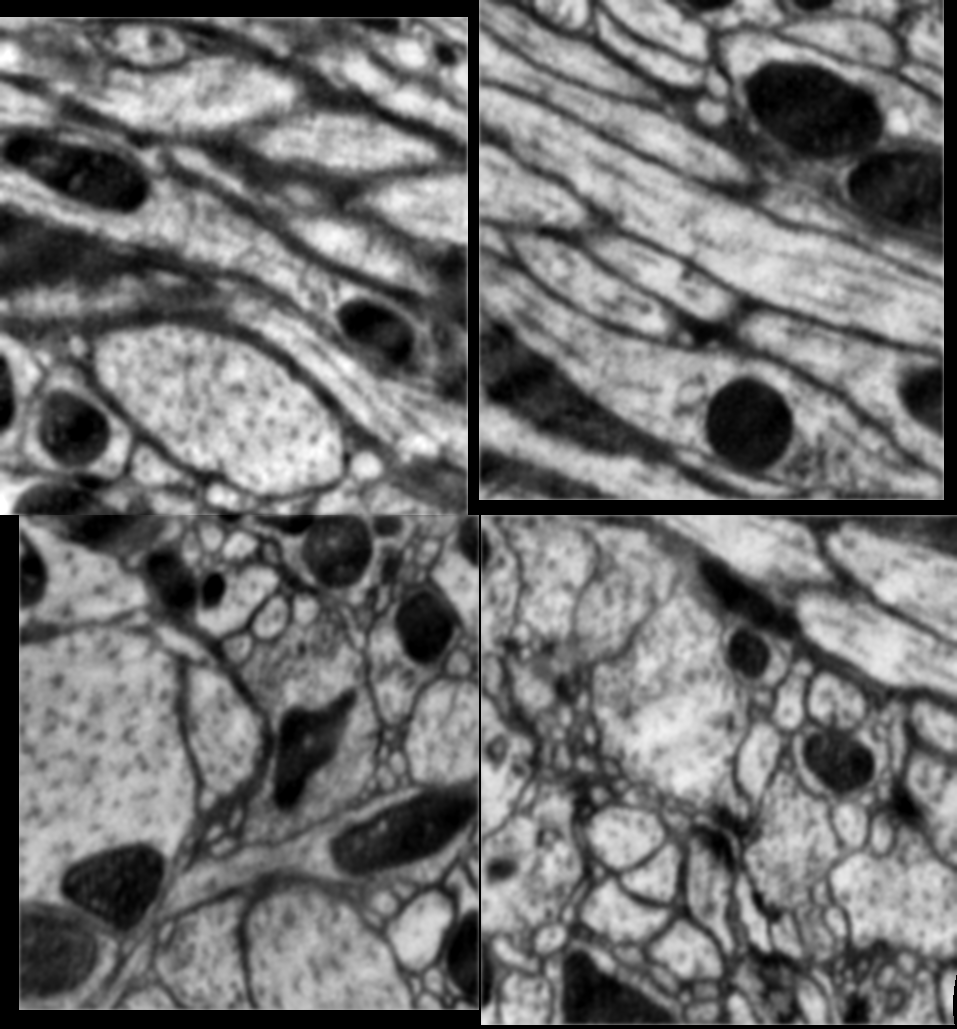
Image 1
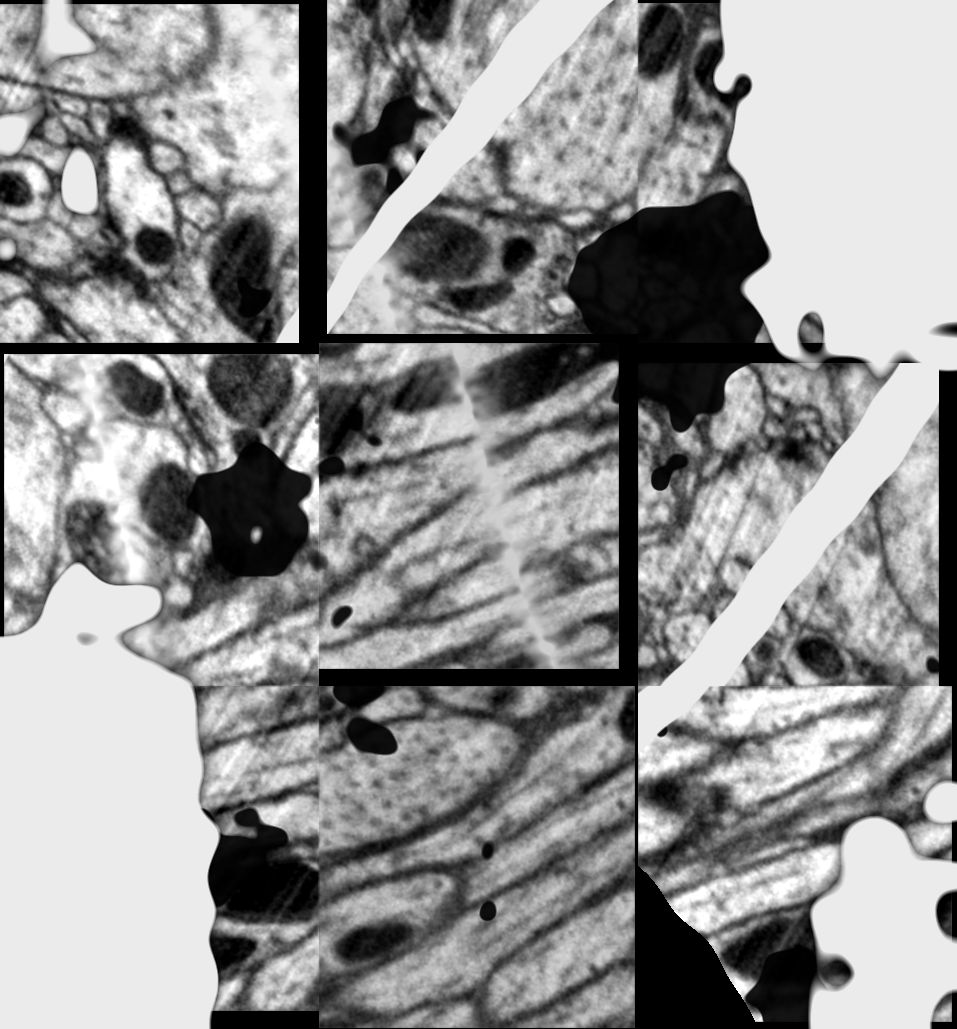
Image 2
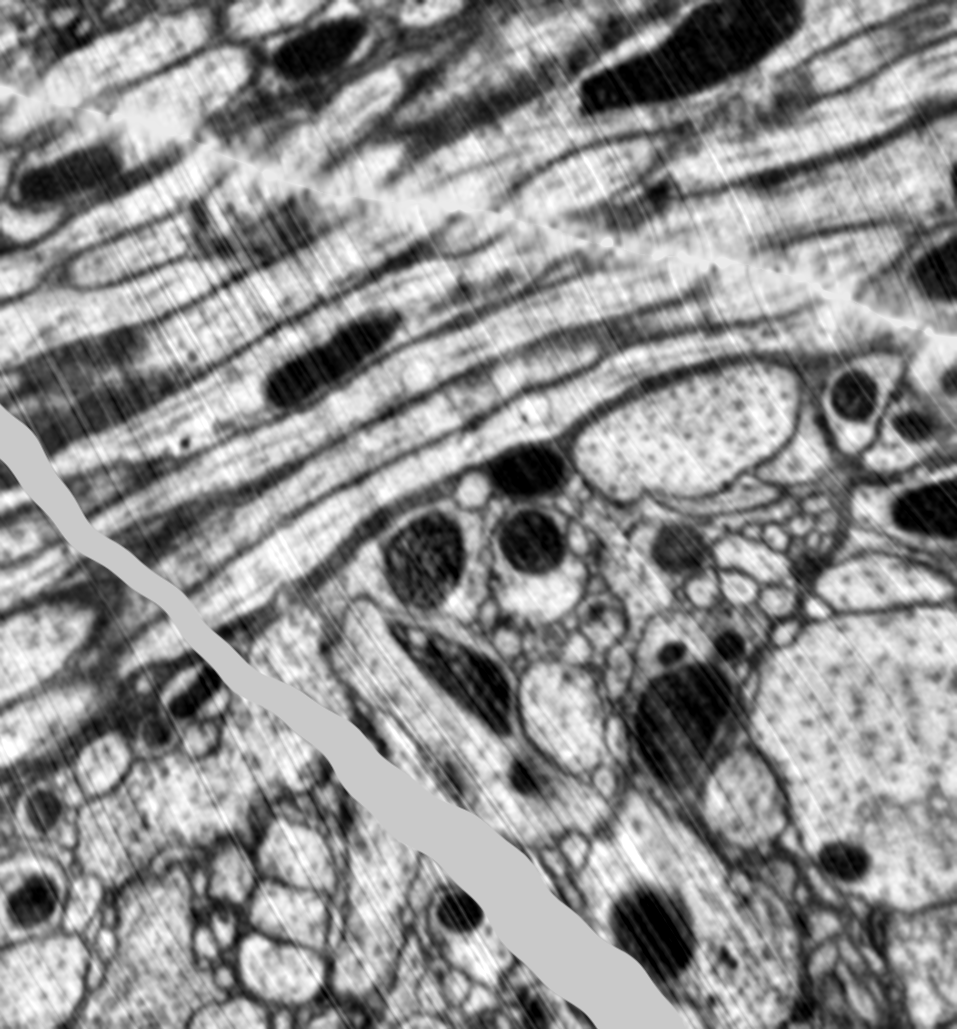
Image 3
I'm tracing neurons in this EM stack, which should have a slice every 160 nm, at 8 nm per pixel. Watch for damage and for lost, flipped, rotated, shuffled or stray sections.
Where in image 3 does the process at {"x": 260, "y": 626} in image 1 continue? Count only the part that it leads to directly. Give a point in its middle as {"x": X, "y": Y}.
{"x": 739, "y": 589}

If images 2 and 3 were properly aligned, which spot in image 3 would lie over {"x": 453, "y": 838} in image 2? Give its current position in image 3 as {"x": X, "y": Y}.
{"x": 702, "y": 334}

